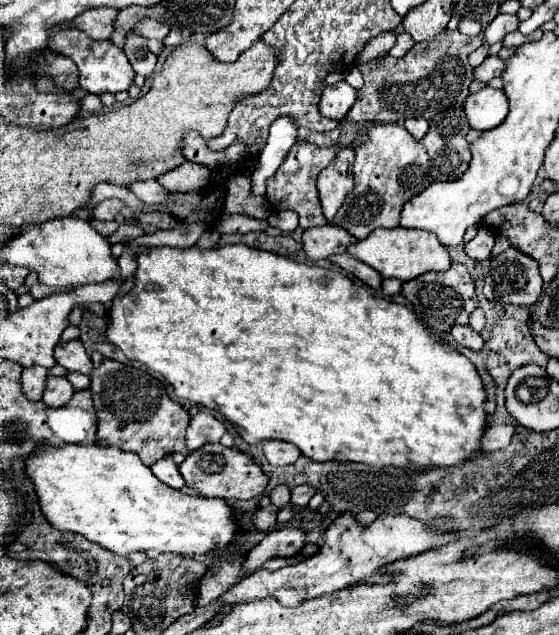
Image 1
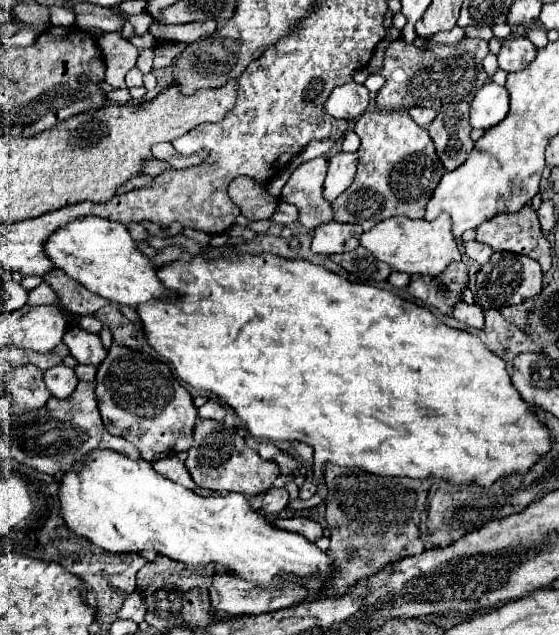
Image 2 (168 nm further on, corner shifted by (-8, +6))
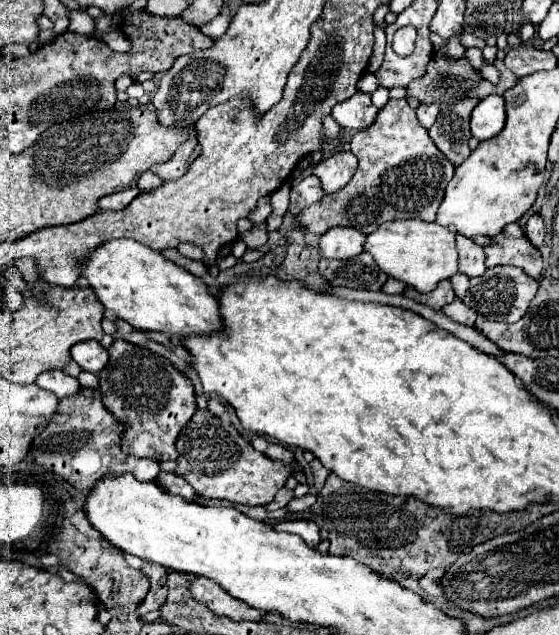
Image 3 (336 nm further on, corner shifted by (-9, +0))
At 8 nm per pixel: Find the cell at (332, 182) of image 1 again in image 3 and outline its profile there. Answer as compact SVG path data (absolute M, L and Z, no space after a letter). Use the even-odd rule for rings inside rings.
M334 153L332 157L316 163L312 167L312 175L316 175L322 183L324 193L332 193L342 189L356 171L356 157L352 153Z

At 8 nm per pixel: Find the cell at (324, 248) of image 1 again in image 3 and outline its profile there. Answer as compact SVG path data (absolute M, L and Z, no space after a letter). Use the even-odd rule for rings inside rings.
M332 227L320 237L320 251L328 259L350 259L364 249L366 235L352 227Z

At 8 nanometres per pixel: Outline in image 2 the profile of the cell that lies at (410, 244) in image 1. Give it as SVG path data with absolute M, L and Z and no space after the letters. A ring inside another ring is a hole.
M441 213L435 221L423 219L407 219L407 217L391 217L375 225L371 231L359 237L361 245L369 249L379 261L387 263L395 271L403 271L409 275L437 275L451 261L459 261L461 253L451 235L451 221L447 213Z

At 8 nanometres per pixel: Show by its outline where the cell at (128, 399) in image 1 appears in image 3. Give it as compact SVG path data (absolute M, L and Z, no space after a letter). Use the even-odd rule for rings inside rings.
M116 339L108 353L110 361L98 373L100 391L104 407L130 427L122 437L124 449L136 457L174 461L178 457L174 439L196 411L192 381L182 375L168 359L154 355L148 349L136 347L124 339Z

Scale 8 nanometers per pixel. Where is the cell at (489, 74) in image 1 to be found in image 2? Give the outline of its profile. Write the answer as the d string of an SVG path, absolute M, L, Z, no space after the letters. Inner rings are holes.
M517 35L503 41L497 61L503 71L511 73L511 71L521 71L525 65L529 65L529 61L533 61L533 57L535 57L535 45L527 37Z

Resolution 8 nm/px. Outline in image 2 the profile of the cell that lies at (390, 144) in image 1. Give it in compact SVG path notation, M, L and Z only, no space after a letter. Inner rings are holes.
M365 111L353 131L359 135L361 139L361 147L359 147L359 167L357 167L357 175L355 181L333 201L333 213L335 213L335 221L339 223L357 223L361 225L365 231L369 231L373 225L381 223L387 217L395 217L395 215L405 215L409 219L421 219L425 205L433 193L433 189L437 187L441 175L445 173L439 157L435 155L435 145L427 133L427 129L419 127L407 111L393 111L393 113L385 113L385 111Z

